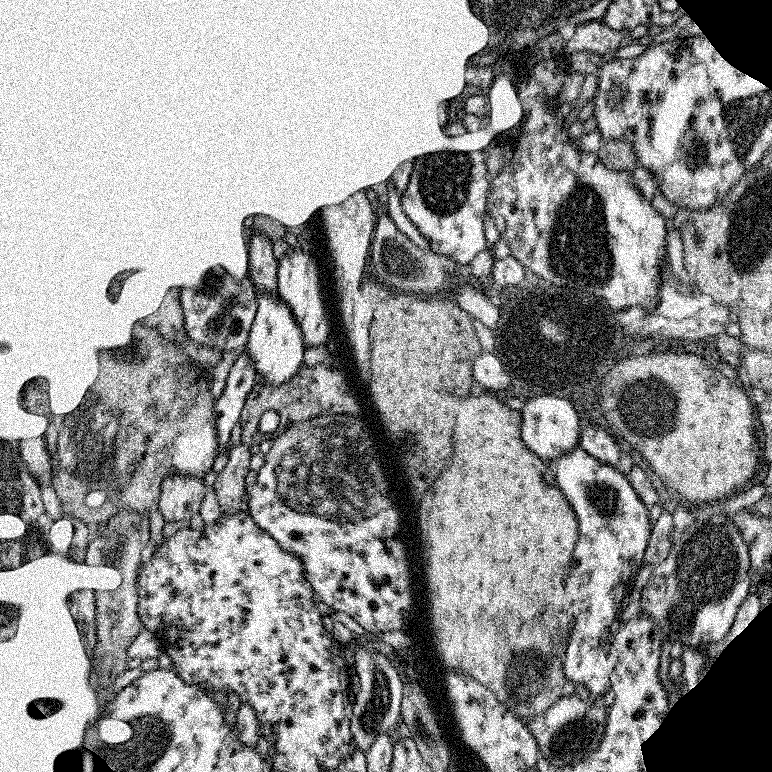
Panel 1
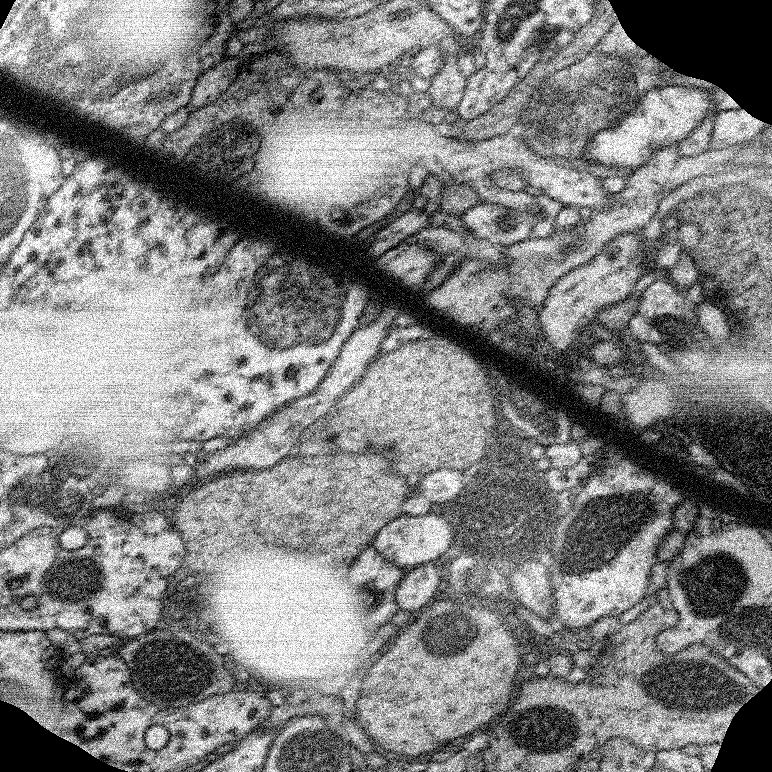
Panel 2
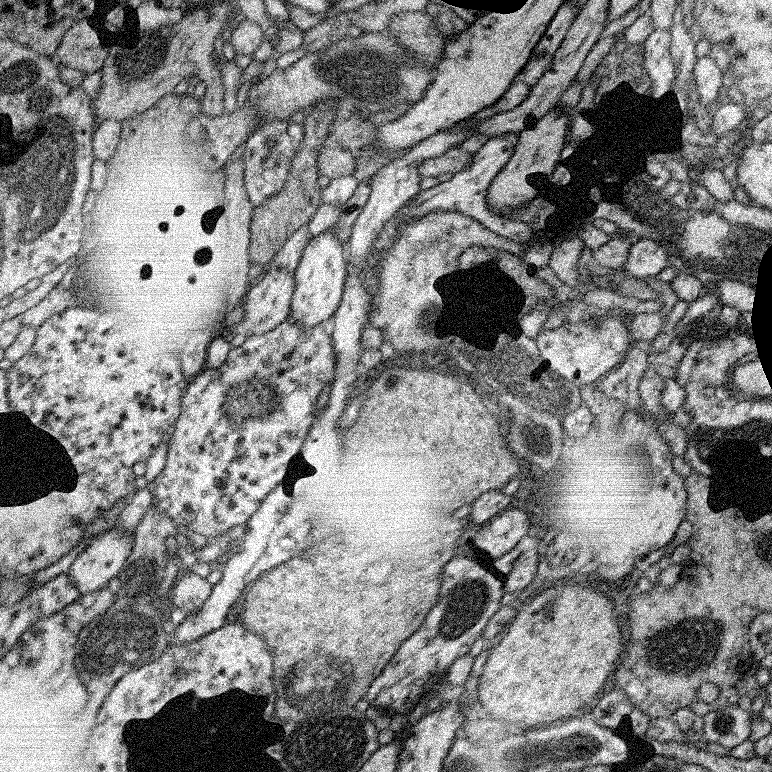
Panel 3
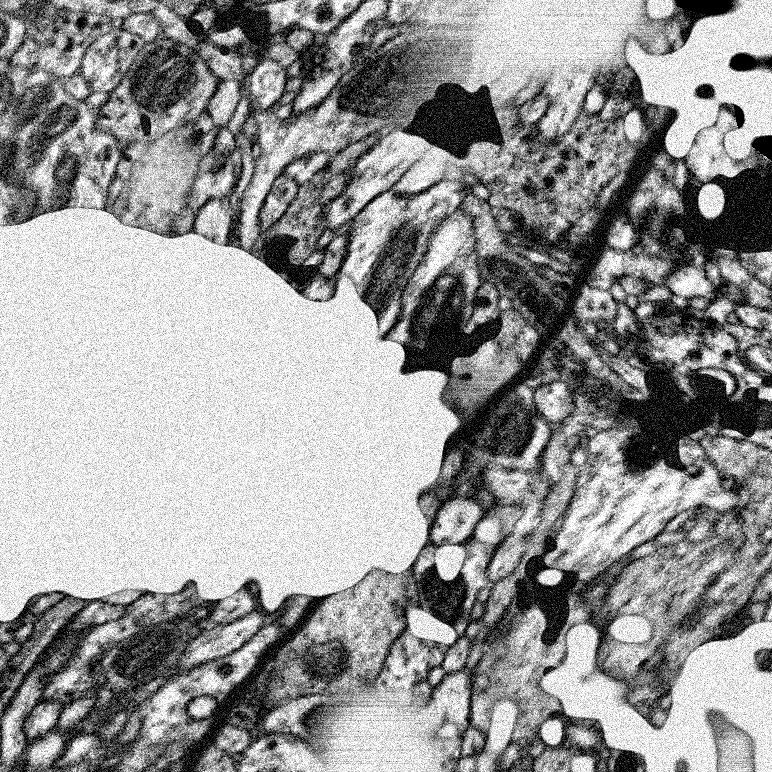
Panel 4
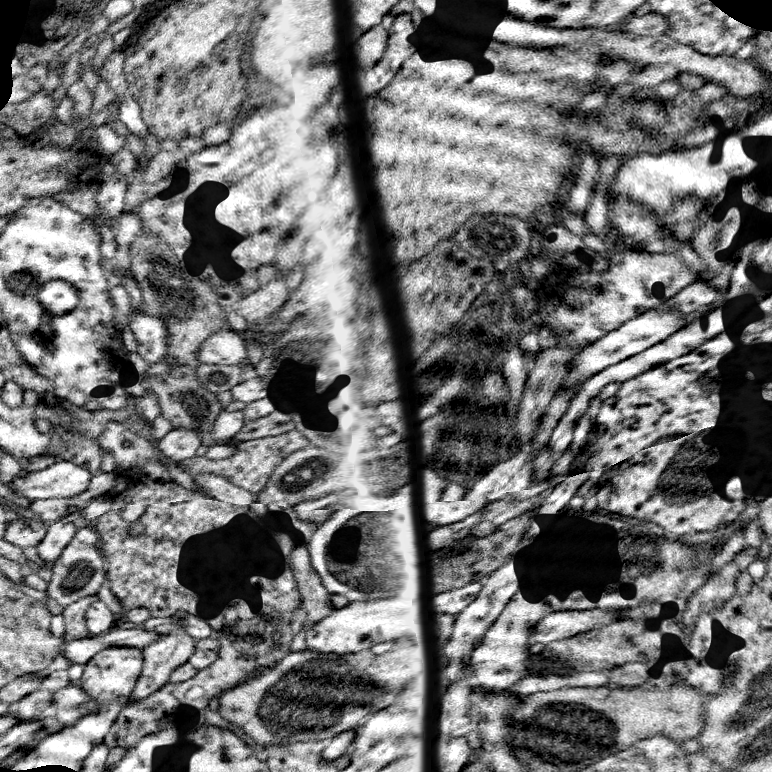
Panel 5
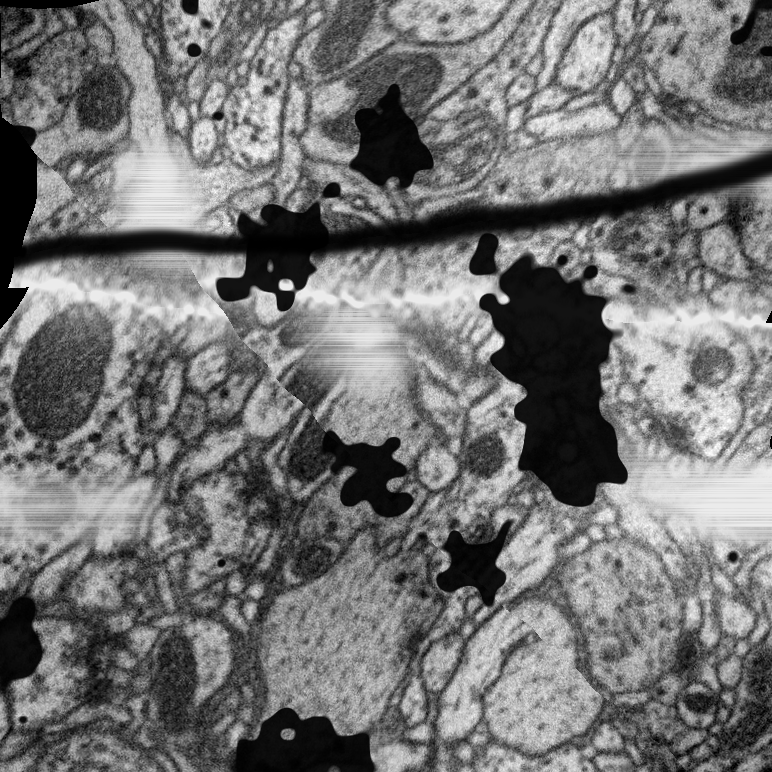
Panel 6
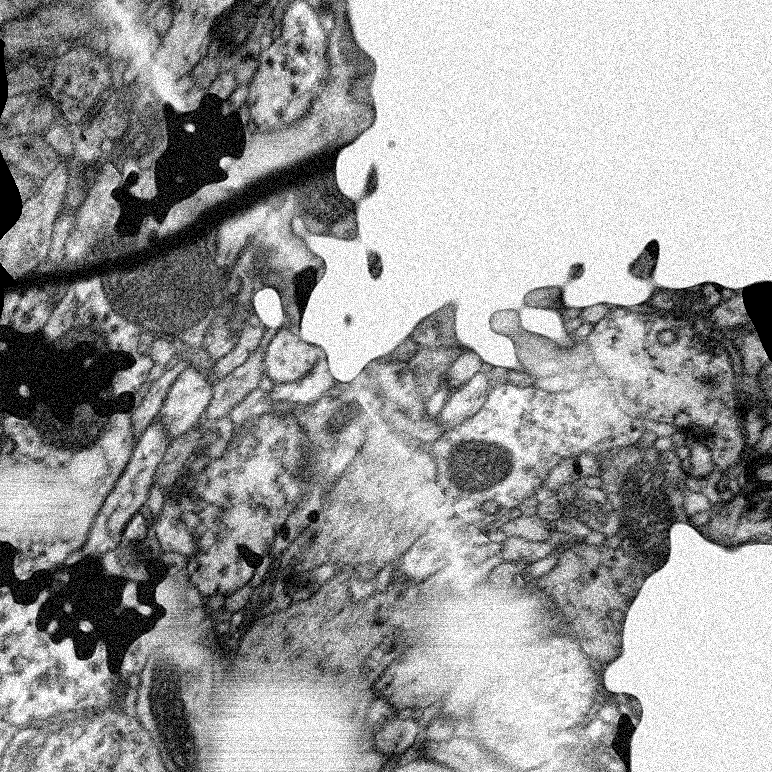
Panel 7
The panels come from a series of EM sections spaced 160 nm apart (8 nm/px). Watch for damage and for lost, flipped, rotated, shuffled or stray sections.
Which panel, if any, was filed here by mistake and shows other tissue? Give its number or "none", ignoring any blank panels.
none

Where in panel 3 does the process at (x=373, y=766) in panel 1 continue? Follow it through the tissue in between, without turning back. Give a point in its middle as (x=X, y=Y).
(x=108, y=555)

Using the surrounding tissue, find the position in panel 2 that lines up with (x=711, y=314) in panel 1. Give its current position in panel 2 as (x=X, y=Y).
(x=592, y=659)

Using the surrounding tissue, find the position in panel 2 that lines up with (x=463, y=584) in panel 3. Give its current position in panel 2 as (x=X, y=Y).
(x=366, y=571)

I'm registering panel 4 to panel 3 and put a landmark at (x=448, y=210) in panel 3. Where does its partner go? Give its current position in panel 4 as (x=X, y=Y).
(x=471, y=196)

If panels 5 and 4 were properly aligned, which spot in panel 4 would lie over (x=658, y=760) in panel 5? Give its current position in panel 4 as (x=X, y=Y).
(x=88, y=85)

